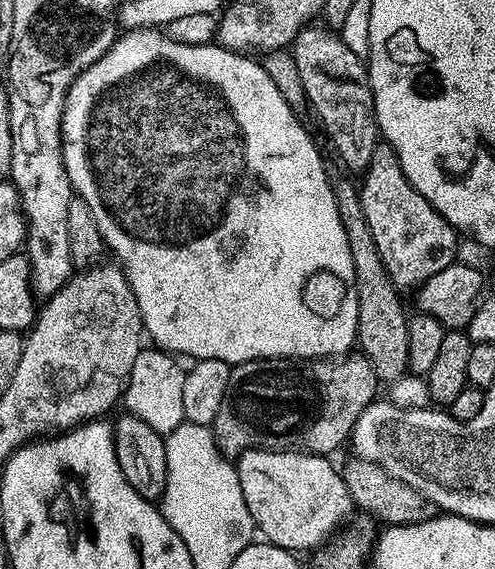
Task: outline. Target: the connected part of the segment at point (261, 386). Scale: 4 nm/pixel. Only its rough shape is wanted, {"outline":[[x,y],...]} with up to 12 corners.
{"outline":[[361,353],[231,368],[223,454],[330,456],[376,402]]}

